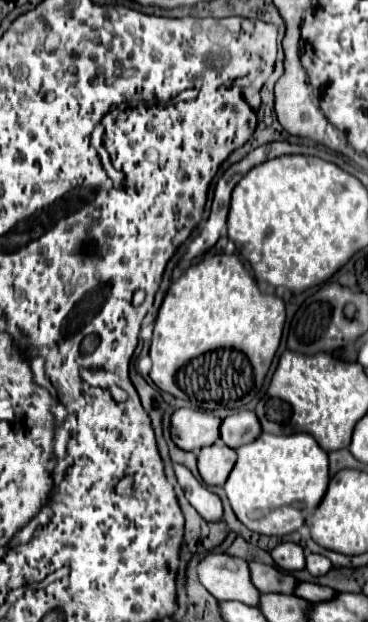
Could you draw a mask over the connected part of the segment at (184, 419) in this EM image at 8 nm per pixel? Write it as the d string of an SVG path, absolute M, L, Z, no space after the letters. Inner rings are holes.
M181 408L171 418L171 438L181 450L199 450L219 438L219 426L217 416Z

